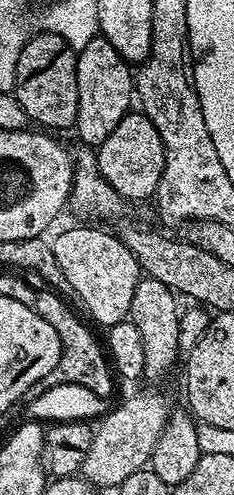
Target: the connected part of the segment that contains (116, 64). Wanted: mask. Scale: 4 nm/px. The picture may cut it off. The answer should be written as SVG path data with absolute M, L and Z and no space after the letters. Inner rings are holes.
M103 37L92 38L82 50L77 51L77 83L79 84L79 112L75 134L82 138L84 145L96 148L115 132L115 124L130 113L135 102L135 74L130 63Z

